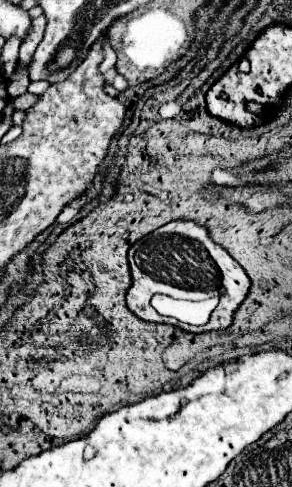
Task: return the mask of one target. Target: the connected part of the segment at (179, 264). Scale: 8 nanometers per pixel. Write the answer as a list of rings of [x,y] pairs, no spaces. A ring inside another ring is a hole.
[[[170,221],[168,225],[144,235],[130,247],[128,261],[132,273],[132,285],[126,295],[128,309],[144,321],[168,325],[176,323],[176,319],[164,319],[164,315],[156,315],[156,311],[148,307],[148,295],[152,295],[152,291],[160,291],[164,283],[168,283],[168,287],[184,287],[184,291],[208,291],[208,295],[216,295],[220,299],[216,311],[210,315],[210,321],[204,327],[192,327],[192,333],[226,329],[250,289],[250,279],[242,267],[228,255],[226,249],[210,239],[204,227],[194,221]]]

